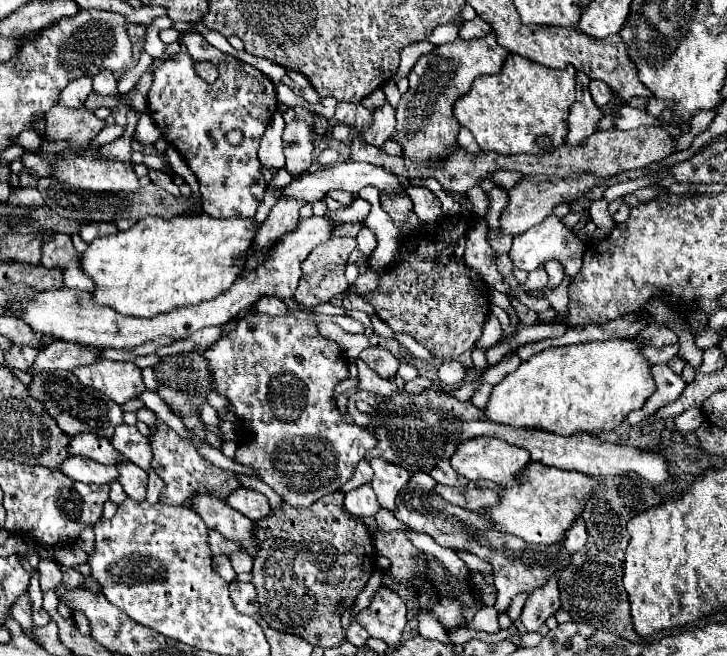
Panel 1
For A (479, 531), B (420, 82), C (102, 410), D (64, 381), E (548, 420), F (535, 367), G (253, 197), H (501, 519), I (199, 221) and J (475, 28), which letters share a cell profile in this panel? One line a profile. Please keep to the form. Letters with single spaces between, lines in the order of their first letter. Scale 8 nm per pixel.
A
B
C D
E F
G
H
I
J

